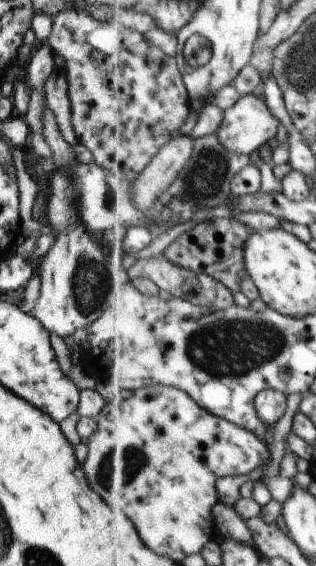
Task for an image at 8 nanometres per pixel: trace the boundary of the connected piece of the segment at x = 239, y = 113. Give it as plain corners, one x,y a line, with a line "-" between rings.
248,94
241,98
241,101
232,107
224,111
225,119
221,129
216,133
219,135
221,141
225,141
225,145
229,149
233,149
235,153
241,153
241,155
256,155
257,151
263,145
271,144
275,145
277,133
279,133
279,125
283,125
282,122
271,113
263,94
260,96

